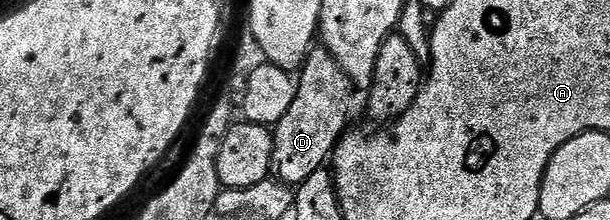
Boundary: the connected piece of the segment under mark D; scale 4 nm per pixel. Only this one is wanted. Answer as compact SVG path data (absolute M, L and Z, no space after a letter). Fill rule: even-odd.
M314 47L299 70L296 86L294 102L272 130L271 173L277 181L290 187L299 186L303 179L315 175L337 148L349 121L351 82L328 49Z

